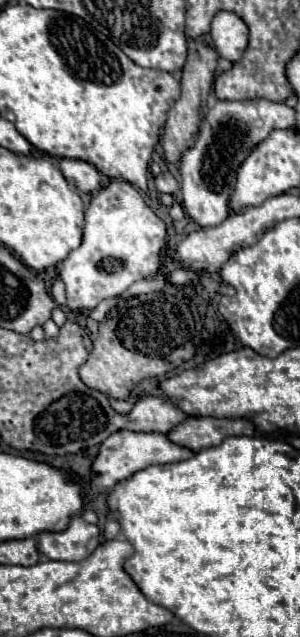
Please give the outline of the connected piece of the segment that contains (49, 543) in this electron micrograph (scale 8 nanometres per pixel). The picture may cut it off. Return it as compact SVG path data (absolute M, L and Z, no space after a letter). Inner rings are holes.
M74 515L68 529L62 533L42 533L38 549L48 559L56 561L82 561L100 545L100 527L86 523L80 515Z

